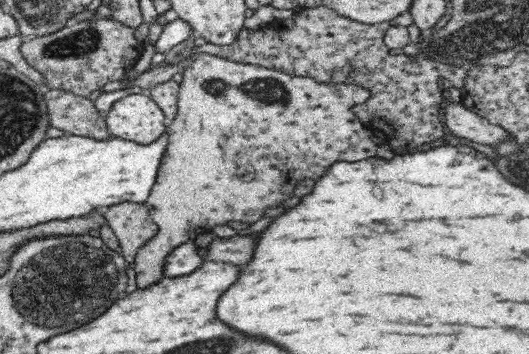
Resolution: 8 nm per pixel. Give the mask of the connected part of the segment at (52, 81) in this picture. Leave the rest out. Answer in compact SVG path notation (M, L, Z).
M91 16L88 20L68 22L64 28L44 34L44 36L24 38L21 53L26 63L44 77L44 84L49 89L62 89L76 96L88 97L91 92L99 90L108 82L119 81L124 73L130 71L134 66L143 47L144 43L138 41L134 36L133 28L110 18Z

